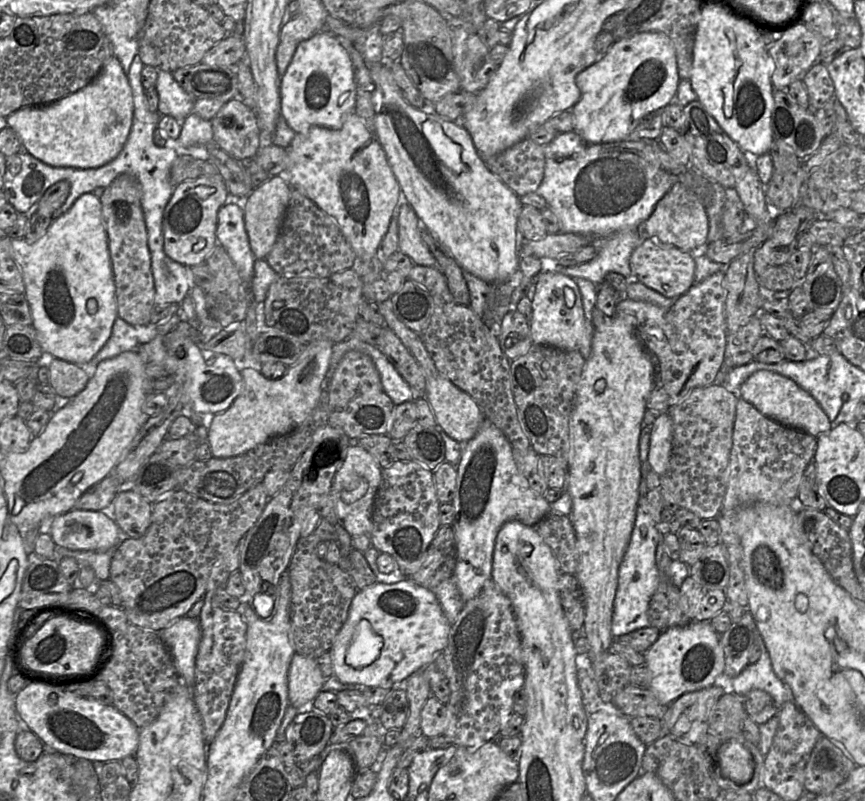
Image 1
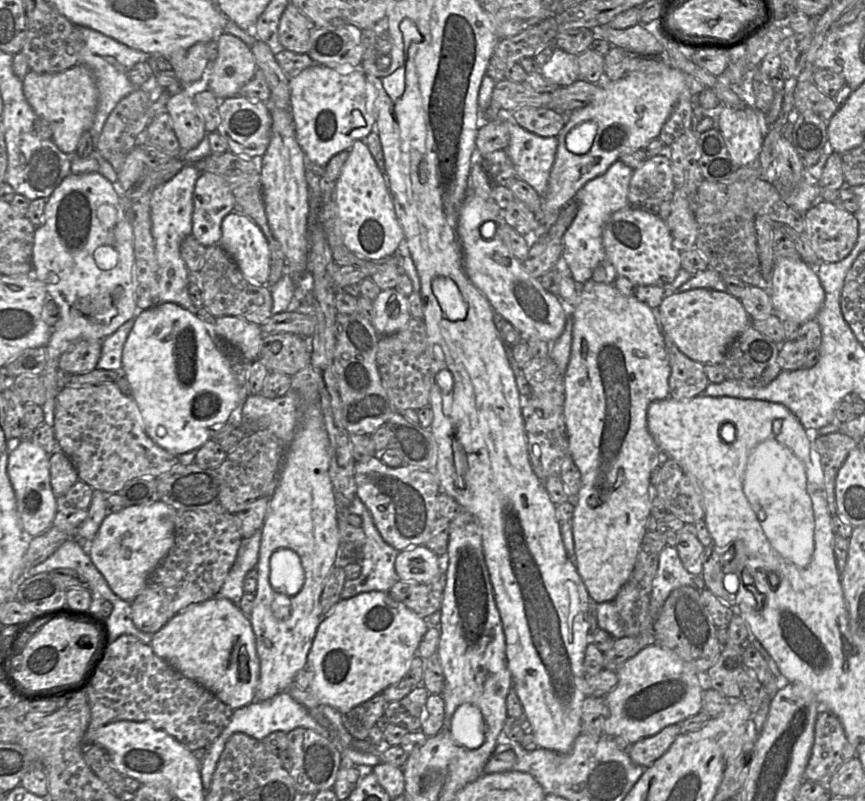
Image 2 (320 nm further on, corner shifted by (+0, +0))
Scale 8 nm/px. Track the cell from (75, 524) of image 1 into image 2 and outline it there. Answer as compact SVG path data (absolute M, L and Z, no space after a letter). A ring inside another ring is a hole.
M158 500L151 504L133 505L107 514L96 536L87 545L87 553L102 573L113 592L123 600L132 602L145 587L148 576L168 554L175 542L177 511Z

